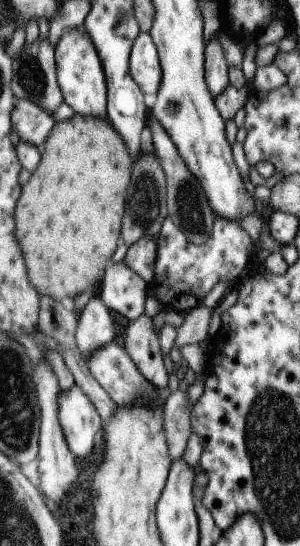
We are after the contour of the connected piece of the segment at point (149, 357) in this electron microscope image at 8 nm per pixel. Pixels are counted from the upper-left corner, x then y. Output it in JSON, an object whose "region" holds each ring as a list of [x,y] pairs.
{"region":[[[141,314],[137,320],[128,323],[123,346],[135,368],[155,388],[167,387],[167,372],[159,350],[157,331],[152,318]]]}

